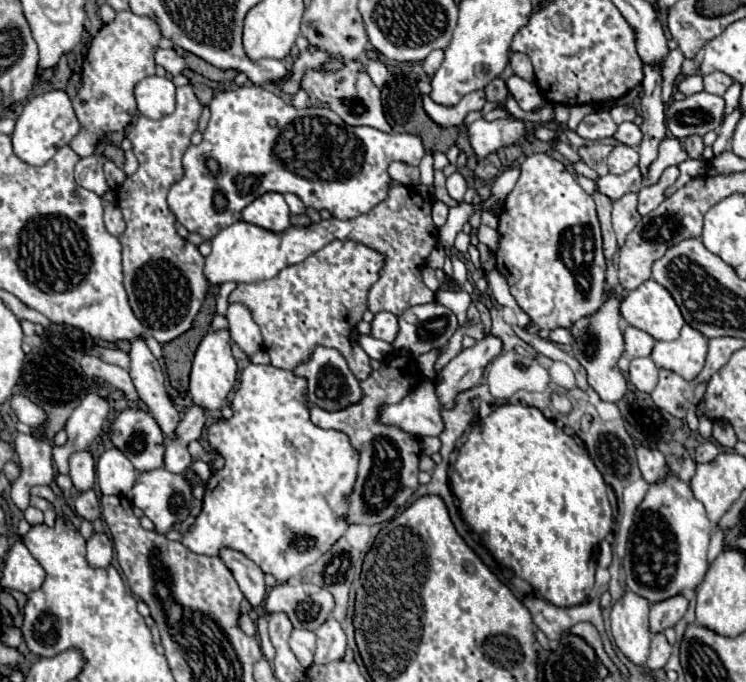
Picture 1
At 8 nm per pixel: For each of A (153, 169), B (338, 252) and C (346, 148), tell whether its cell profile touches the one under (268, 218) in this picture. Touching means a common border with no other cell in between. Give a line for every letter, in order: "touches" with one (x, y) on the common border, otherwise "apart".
A: apart
B: apart
C: touches (258, 197)

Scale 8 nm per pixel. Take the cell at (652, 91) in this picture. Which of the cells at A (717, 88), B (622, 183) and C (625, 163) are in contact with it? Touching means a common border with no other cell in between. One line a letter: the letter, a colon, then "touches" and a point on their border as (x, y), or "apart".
A: apart
B: touches (640, 170)
C: touches (638, 155)

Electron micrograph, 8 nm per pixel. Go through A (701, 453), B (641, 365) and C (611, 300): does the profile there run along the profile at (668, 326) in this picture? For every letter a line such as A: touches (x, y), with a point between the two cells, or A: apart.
A: apart
B: apart
C: touches (620, 305)

